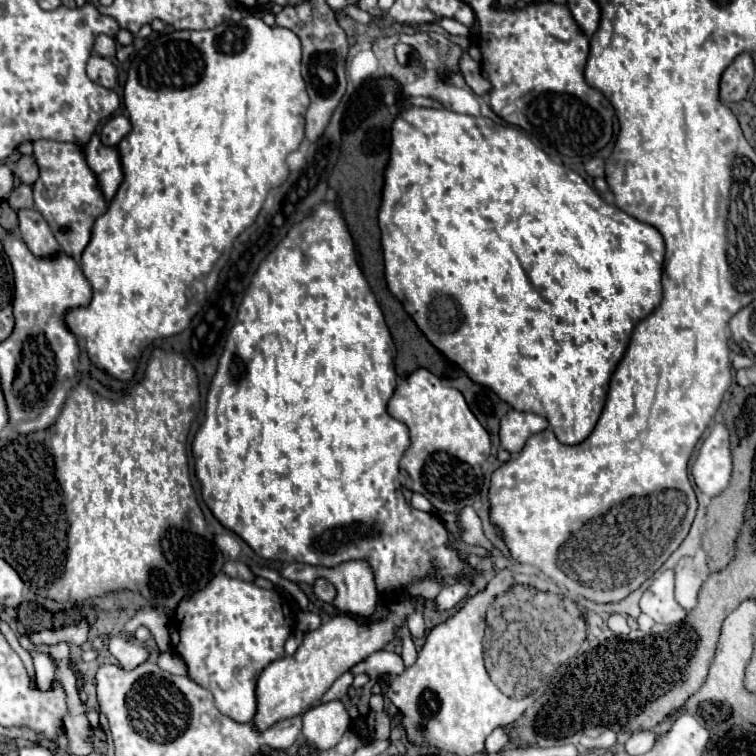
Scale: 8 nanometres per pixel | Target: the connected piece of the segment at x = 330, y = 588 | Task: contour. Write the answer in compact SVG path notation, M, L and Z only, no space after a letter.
M315 580L313 584L313 590L315 590L315 596L323 602L333 602L335 598L335 586L329 582L329 580Z

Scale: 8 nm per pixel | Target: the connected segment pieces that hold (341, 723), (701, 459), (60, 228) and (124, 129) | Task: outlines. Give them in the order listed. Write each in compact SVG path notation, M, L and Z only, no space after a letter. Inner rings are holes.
M343 700L321 702L303 714L303 736L313 748L333 748L347 732L351 718Z
M715 424L703 440L691 474L697 488L707 496L717 496L727 488L731 478L731 450L729 432L723 424Z
M35 140L35 158L41 168L41 178L35 182L35 208L49 222L63 252L81 260L81 252L89 244L91 228L95 218L99 218L107 202L99 190L95 174L85 162L85 154L77 144L65 144L55 140Z
M113 116L107 120L107 124L101 128L101 142L105 146L117 146L127 134L131 132L131 124L125 116Z

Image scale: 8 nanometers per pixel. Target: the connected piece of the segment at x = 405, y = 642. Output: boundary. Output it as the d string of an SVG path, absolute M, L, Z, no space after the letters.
M409 636L401 640L401 658L406 668L413 666L417 660L417 648Z

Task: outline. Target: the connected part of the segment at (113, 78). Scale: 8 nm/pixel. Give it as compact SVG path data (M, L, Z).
M93 54L89 58L87 76L93 82L105 86L105 88L113 88L117 84L117 70L115 70L113 62L109 58L103 58L103 56L97 56L97 54Z

